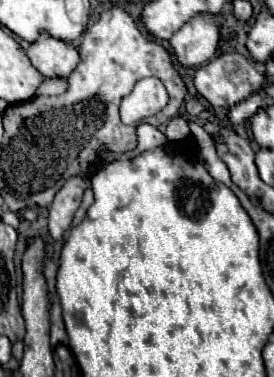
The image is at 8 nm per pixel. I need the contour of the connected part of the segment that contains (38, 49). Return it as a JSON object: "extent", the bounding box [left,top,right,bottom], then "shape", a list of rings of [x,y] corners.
{"extent":[29,32,79,78],"shape":[[[41,32],[39,38],[29,44],[29,60],[45,78],[69,76],[79,62],[79,52],[71,42],[53,38],[49,32]]]}

